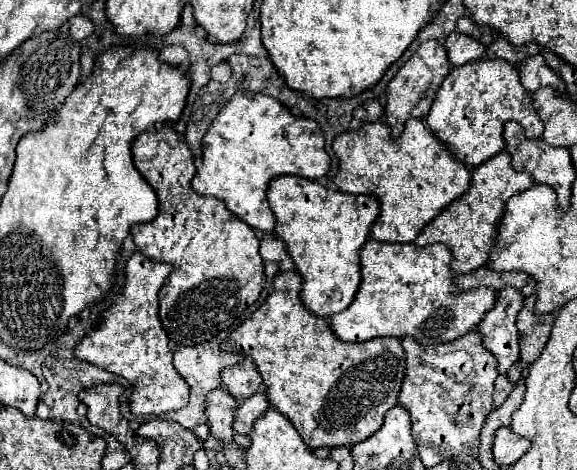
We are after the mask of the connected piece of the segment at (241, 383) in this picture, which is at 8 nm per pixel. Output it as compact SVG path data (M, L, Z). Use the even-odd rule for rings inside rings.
M247 357L231 367L225 367L221 371L223 377L223 387L237 399L237 401L245 401L247 397L251 397L253 393L257 393L263 385L261 375L257 373L257 367L253 361L249 361Z

